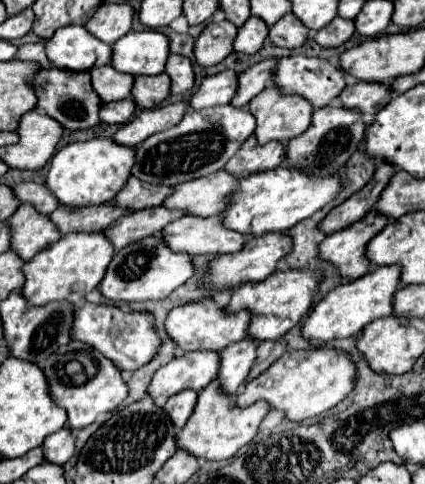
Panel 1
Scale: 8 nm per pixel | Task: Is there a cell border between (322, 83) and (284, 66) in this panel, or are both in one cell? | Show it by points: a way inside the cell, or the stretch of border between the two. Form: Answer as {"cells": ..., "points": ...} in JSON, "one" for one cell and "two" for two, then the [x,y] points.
{"cells":"one","points":[[313,92],[295,79]]}

